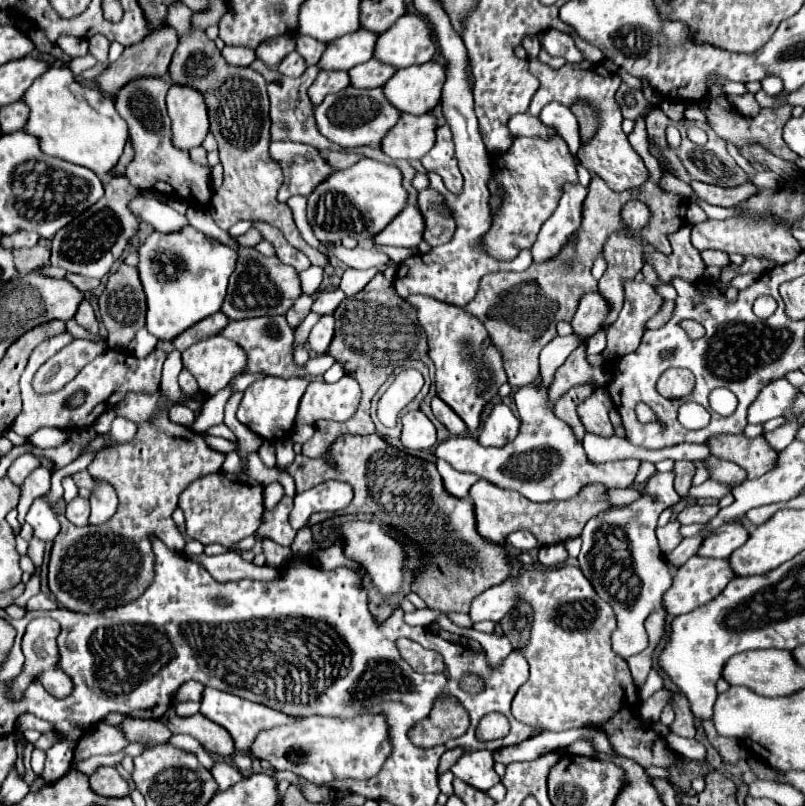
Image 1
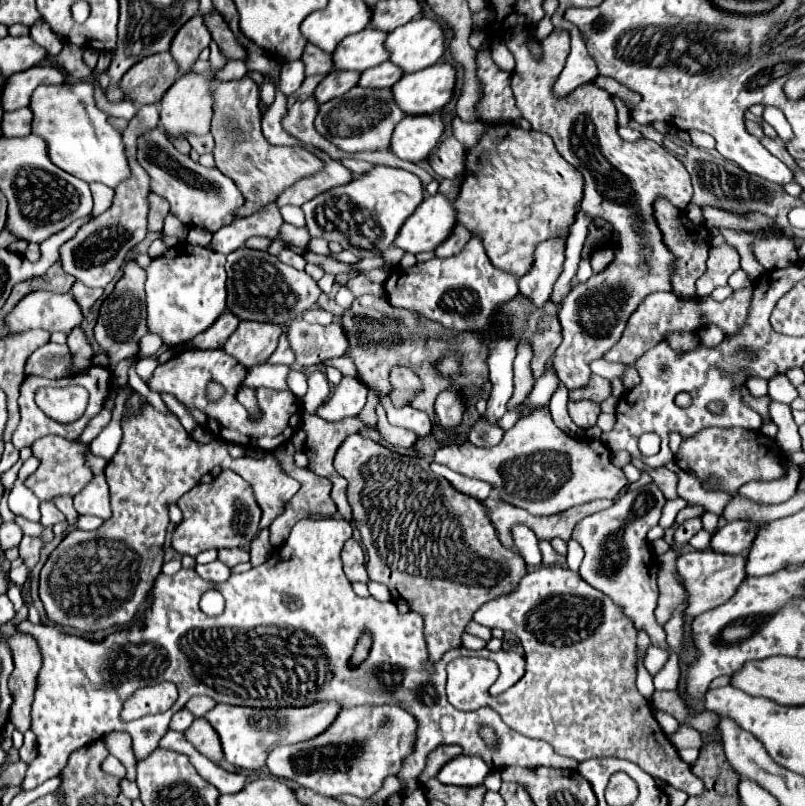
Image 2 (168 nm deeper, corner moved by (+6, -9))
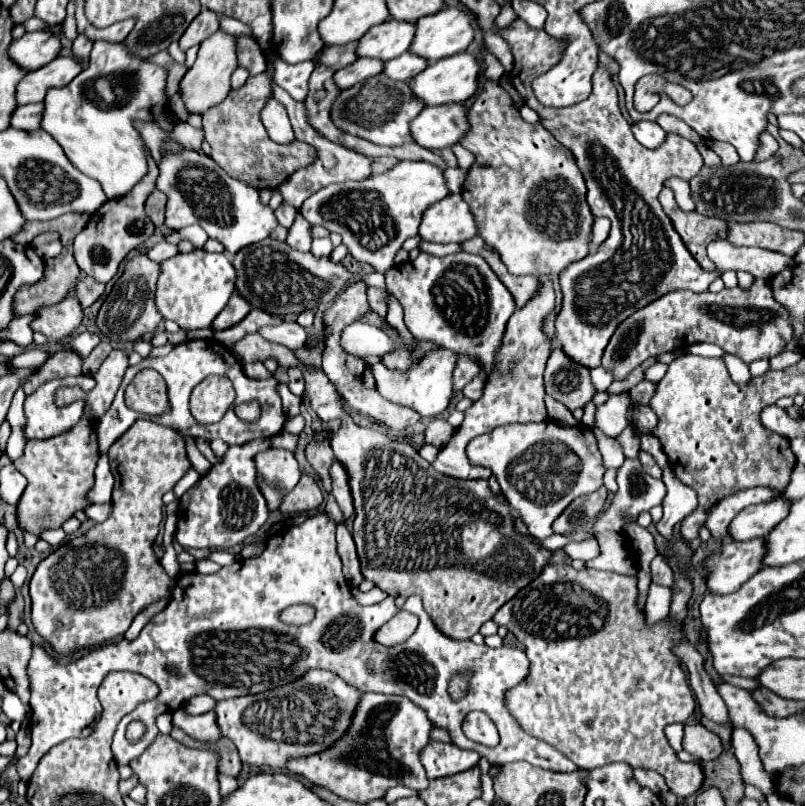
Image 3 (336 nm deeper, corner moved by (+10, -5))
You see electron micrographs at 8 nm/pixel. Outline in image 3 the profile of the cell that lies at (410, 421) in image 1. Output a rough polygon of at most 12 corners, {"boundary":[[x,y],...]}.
{"boundary":[[432,348],[410,370],[372,364],[390,402],[438,416],[452,402],[456,352]]}

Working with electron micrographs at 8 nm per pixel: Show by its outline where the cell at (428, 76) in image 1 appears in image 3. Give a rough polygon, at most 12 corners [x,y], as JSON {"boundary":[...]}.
{"boundary":[[462,52],[410,80],[426,104],[466,102],[482,62]]}

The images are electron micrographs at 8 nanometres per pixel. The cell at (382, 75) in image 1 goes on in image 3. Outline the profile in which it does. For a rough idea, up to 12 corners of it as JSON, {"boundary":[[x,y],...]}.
{"boundary":[[406,54],[386,62],[392,80],[410,80],[428,66],[426,58]]}

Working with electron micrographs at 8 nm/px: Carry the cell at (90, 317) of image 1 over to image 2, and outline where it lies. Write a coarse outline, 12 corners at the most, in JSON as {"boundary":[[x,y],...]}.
{"boundary":[[76,326],[68,334],[74,370],[88,370],[94,354],[84,330]]}

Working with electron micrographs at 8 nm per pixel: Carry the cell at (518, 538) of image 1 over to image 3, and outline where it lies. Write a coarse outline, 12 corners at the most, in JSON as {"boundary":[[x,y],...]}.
{"boundary":[[596,540],[568,542],[572,560],[592,560],[600,554]]}

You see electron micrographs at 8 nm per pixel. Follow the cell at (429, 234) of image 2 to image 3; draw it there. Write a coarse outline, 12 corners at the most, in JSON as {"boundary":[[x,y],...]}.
{"boundary":[[460,194],[424,212],[420,236],[440,244],[478,236]]}

